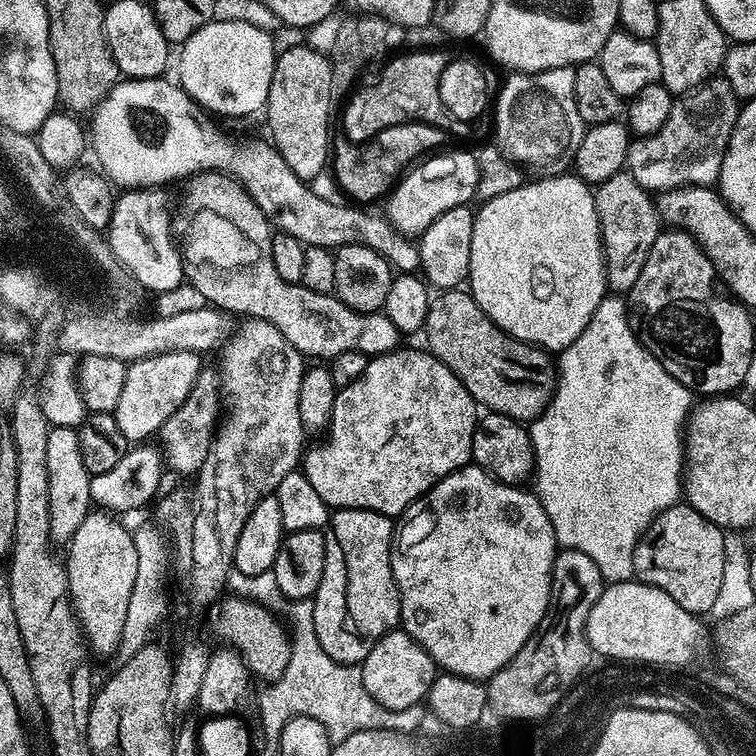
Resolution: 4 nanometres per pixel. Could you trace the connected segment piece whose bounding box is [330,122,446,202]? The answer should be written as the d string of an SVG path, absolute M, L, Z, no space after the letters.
M399 124L398 126L390 126L386 130L382 130L378 134L374 134L374 138L363 140L360 144L347 138L340 138L340 141L333 143L330 148L330 172L336 175L336 180L340 183L340 188L348 196L353 196L353 201L364 202L360 200L376 200L387 197L392 189L396 187L398 181L403 177L404 173L409 171L421 158L427 157L429 154L435 153L441 147L446 136L445 129L435 128L433 124Z

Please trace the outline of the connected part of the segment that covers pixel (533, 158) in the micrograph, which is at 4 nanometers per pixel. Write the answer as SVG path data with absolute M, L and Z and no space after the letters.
M569 66L566 68L551 68L545 72L530 72L527 74L512 74L509 75L509 80L505 82L504 89L500 92L500 97L495 97L494 112L496 108L496 140L494 140L495 147L499 148L509 160L515 160L521 166L527 166L529 169L537 168L537 173L547 174L550 176L559 176L567 173L573 167L573 160L578 154L579 144L583 140L586 131L586 125L582 114L578 114L578 102L574 98L574 74L576 73L575 67Z

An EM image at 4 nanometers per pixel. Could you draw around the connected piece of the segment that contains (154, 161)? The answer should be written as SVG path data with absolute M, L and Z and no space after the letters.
M131 78L121 79L113 88L110 89L106 98L100 104L99 108L95 109L95 112L91 115L92 128L90 124L90 148L96 151L96 160L101 164L99 167L102 169L103 175L107 177L113 185L119 186L121 189L127 190L130 188L145 188L151 186L166 186L170 180L178 180L182 176L190 176L194 172L195 174L202 174L207 170L215 170L221 174L227 174L234 180L238 181L245 192L247 192L249 198L254 201L255 204L264 212L265 216L268 217L269 221L279 231L288 232L294 238L298 238L300 243L305 246L322 246L329 250L335 250L346 246L347 244L361 244L366 246L370 250L374 250L378 253L387 264L391 264L393 269L400 274L412 274L421 267L420 265L420 250L419 247L409 237L403 236L397 228L390 223L387 218L383 215L375 216L372 212L363 212L363 207L352 206L356 208L347 208L344 204L335 204L332 200L327 200L324 196L319 196L318 193L312 189L305 181L298 178L298 174L294 174L294 170L290 170L290 166L286 166L286 162L282 158L282 154L278 154L276 149L272 147L271 143L264 142L264 144L231 144L230 141L219 136L218 133L211 130L210 127L203 124L202 121L196 117L198 113L197 105L184 93L183 88L180 87L179 83L173 82L172 84L168 81L168 78L157 78L155 80L134 80Z

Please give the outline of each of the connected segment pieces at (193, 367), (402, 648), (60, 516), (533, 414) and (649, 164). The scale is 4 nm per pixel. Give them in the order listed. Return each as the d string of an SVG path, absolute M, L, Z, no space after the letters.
M166 352L156 356L143 357L128 364L126 382L122 385L122 395L118 397L118 406L114 413L118 427L130 442L148 442L161 431L163 424L174 414L190 394L200 377L201 357L195 352Z
M403 630L386 633L370 650L370 654L366 654L359 670L366 690L370 690L370 696L395 712L420 704L427 697L438 675L436 663L428 651Z
M49 427L46 438L46 474L50 478L50 528L53 537L71 538L82 518L93 511L92 476L82 462L80 434L74 428Z
M444 290L433 295L428 301L428 313L422 336L428 339L427 351L442 361L460 379L462 386L466 386L466 390L481 409L497 412L512 420L531 422L548 408L552 394L556 391L558 375L553 357L542 348L534 348L513 336L506 335L478 306L478 302L474 302L471 292Z
M713 78L704 81L692 91L673 99L670 118L666 118L662 130L652 136L637 139L631 145L627 167L643 188L656 194L669 192L671 188L707 188L715 185L720 179L724 155L730 146L730 138L736 129L741 107L741 97L737 95L728 79Z

